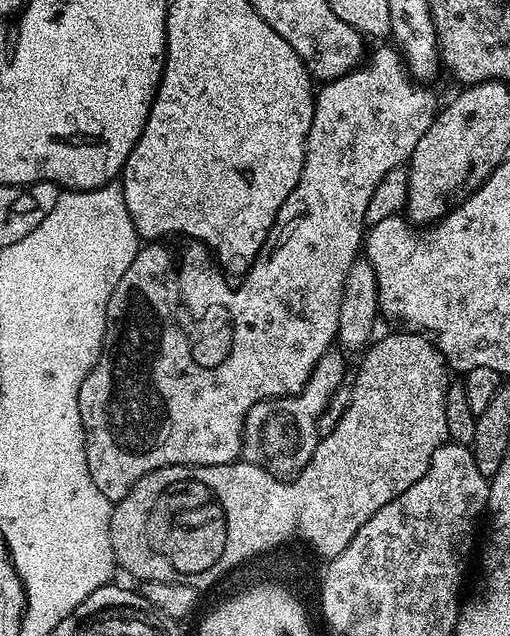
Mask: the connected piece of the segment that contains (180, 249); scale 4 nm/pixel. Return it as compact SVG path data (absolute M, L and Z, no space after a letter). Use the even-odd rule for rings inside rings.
M391 44L384 45L372 53L372 62L361 64L351 73L342 75L338 79L329 81L319 86L315 94L316 110L312 126L308 132L306 152L304 152L304 166L302 175L290 191L286 203L276 216L276 222L272 230L268 232L266 243L260 249L260 254L254 259L254 263L243 274L240 286L232 290L224 280L225 274L218 268L213 254L207 245L191 239L172 239L165 243L156 239L145 244L138 252L134 263L126 267L126 275L118 279L118 287L114 287L114 295L110 295L110 303L106 311L106 331L104 332L104 346L100 352L100 358L96 365L86 375L82 387L78 391L78 411L82 415L82 427L84 428L84 446L86 447L86 459L90 479L94 479L94 487L106 495L106 499L113 503L122 498L150 471L167 465L228 465L241 456L244 443L244 420L259 401L266 401L274 397L294 397L302 392L306 383L312 377L314 367L322 355L333 348L339 331L339 304L342 303L343 279L346 271L349 271L352 260L358 256L362 249L362 242L366 237L366 207L370 207L370 199L374 195L374 187L382 183L386 171L394 171L401 168L411 158L414 147L418 147L418 139L426 135L426 131L432 125L438 112L438 104L427 93L425 86L414 83L410 76L401 54ZM221 313L228 320L228 333L232 336L232 346L224 349L213 361L203 361L200 358L200 345L208 341L207 317Z

